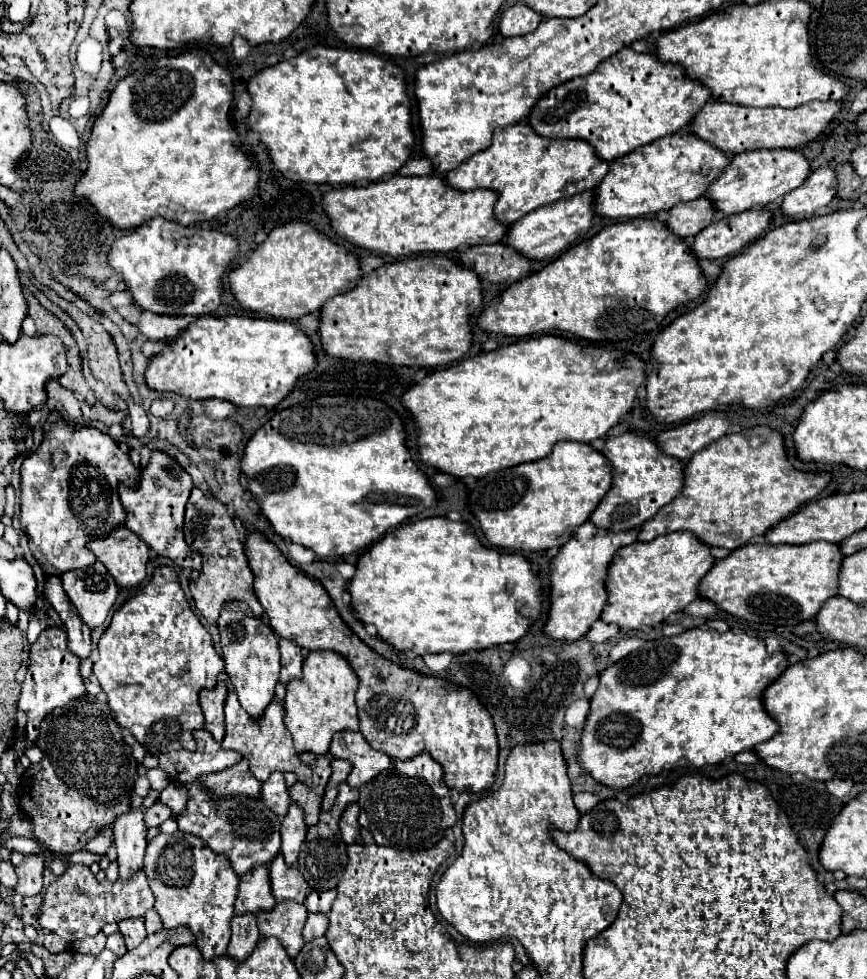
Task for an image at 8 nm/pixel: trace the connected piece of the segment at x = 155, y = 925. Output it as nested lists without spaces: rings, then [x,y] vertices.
[[[147,910],[147,912],[145,912],[145,916],[143,916],[143,920],[145,920],[145,928],[147,928],[147,932],[149,932],[149,934],[159,932],[159,930],[163,928],[161,918],[159,918],[159,914],[157,914],[155,910]]]

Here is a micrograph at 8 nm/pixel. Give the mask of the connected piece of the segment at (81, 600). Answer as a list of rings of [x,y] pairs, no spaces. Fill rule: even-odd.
[[[101,562],[83,570],[71,570],[63,574],[61,582],[71,604],[91,630],[107,620],[119,588]]]

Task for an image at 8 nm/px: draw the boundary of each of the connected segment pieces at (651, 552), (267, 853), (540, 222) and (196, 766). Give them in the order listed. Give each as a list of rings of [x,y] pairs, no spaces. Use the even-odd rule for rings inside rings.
[[[671,532],[651,542],[635,542],[619,548],[611,560],[611,566],[607,568],[607,606],[603,608],[601,620],[605,624],[617,624],[619,628],[627,630],[663,624],[671,614],[681,612],[689,602],[697,598],[699,580],[711,570],[713,562],[715,560],[709,554],[709,546],[703,546],[691,532]]]
[[[189,786],[189,804],[185,814],[175,816],[179,830],[201,838],[213,852],[225,854],[231,862],[231,868],[237,876],[243,876],[247,870],[255,866],[267,866],[279,854],[281,836],[279,836],[279,818],[263,806],[259,798],[225,798],[221,802],[213,802],[209,794],[197,786]]]
[[[581,192],[571,198],[557,200],[553,204],[541,206],[531,214],[523,216],[519,222],[511,224],[507,230],[507,246],[529,260],[549,260],[565,252],[569,246],[583,240],[583,236],[591,228],[591,220],[595,216],[593,210],[593,192]]]
[[[197,730],[195,740],[197,740],[195,754],[189,750],[177,750],[159,756],[159,768],[165,774],[169,774],[169,780],[191,784],[201,774],[225,770],[241,760],[241,754],[223,750],[221,744],[215,742],[211,734],[207,734],[207,730]]]

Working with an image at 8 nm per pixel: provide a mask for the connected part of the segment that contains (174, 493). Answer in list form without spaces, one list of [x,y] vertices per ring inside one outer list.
[[[155,450],[149,466],[141,470],[139,486],[137,488],[121,486],[119,498],[127,512],[127,522],[125,522],[127,530],[131,530],[143,542],[147,542],[147,546],[155,550],[159,556],[173,560],[175,566],[199,570],[201,556],[191,552],[183,538],[183,516],[185,516],[185,504],[189,500],[191,490],[193,490],[191,476],[173,458]]]

